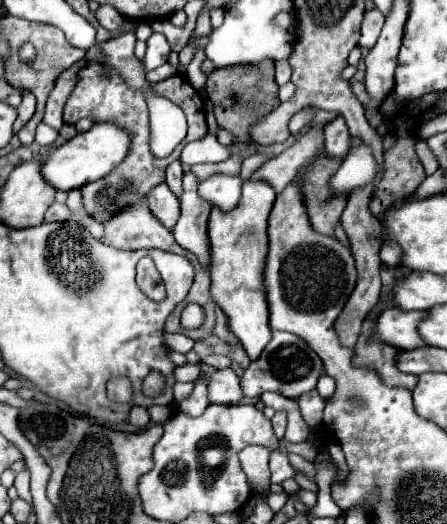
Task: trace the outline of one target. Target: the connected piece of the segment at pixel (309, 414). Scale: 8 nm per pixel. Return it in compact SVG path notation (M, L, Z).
M313 389L309 393L303 393L299 399L299 409L301 409L301 417L305 419L305 423L309 427L315 427L321 423L321 417L323 417L323 407L325 407L325 401L319 397L319 393Z

